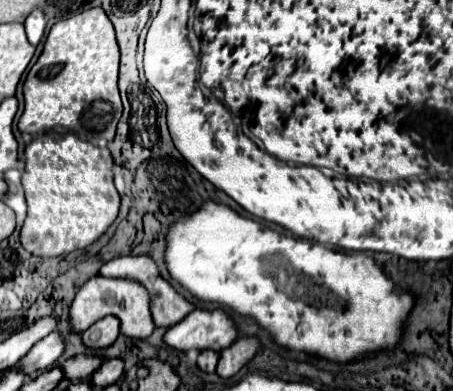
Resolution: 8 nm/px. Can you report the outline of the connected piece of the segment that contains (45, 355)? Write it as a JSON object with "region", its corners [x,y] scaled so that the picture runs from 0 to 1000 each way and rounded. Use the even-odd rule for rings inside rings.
{"region":[[[115,847],[106,862],[84,872],[66,893],[66,903],[44,923],[44,934],[62,959],[71,959],[75,949],[115,939],[137,903],[141,903],[141,862],[128,847]]]}

